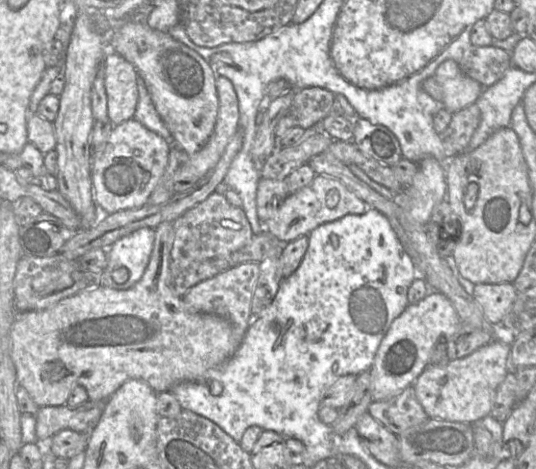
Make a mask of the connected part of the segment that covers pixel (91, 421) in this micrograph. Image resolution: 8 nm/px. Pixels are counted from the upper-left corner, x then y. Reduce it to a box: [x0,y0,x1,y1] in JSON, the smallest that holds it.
[36,400,107,443]

